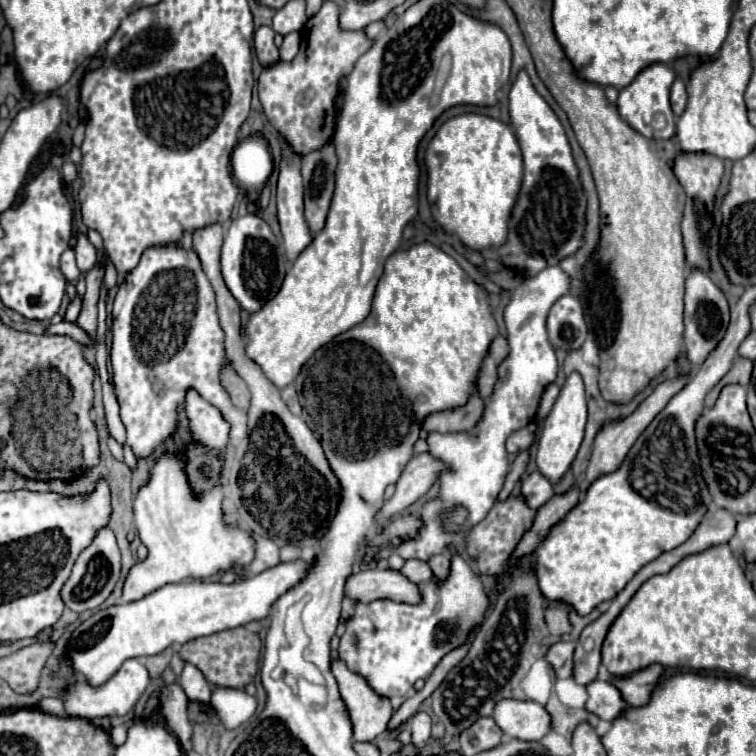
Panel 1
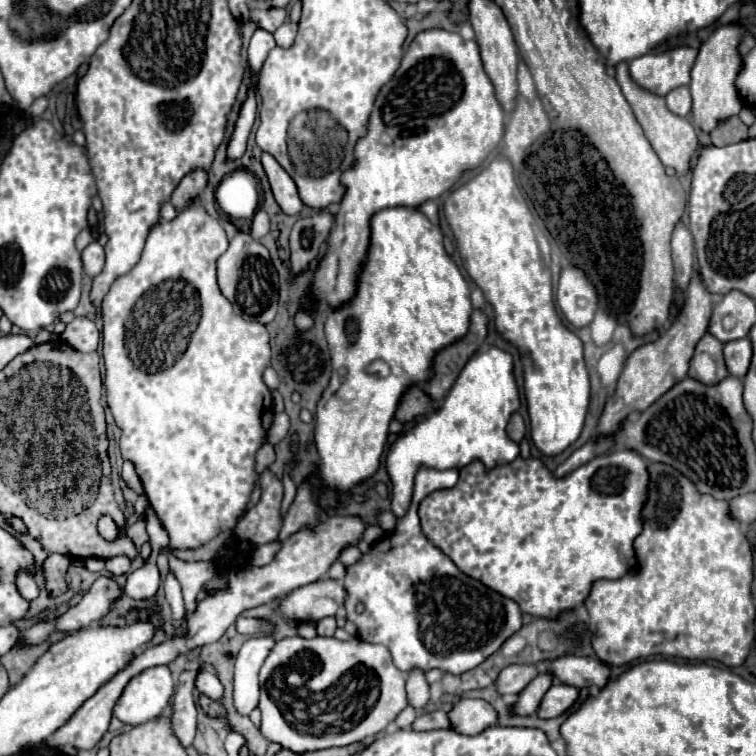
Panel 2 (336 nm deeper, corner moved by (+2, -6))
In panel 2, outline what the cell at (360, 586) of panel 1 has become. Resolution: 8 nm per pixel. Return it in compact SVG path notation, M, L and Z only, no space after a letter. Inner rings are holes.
M321 578L313 584L293 590L287 598L279 600L279 610L295 620L321 620L335 616L345 604L345 588L333 578Z

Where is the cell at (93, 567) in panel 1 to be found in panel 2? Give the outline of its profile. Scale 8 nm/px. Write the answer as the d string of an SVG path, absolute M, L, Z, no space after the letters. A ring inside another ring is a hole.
M17 574L17 586L19 586L19 592L25 600L35 600L39 596L39 588L37 588L35 580L25 574Z

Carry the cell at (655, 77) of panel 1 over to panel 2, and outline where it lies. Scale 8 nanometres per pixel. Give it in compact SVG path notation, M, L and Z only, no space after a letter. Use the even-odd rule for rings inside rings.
M675 48L663 54L645 54L629 62L629 74L641 88L667 96L677 86L689 84L689 72L695 62L697 50Z

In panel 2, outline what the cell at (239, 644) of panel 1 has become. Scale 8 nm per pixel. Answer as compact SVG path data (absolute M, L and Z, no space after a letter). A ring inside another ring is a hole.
M189 670L179 676L177 692L173 696L173 730L179 738L179 742L187 748L193 744L197 729L197 708L193 702L193 688L197 680L199 670Z

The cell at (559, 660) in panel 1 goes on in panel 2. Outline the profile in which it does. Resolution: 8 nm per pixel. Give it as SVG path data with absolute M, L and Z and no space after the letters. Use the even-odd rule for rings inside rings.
M511 664L501 670L497 680L497 690L503 696L521 694L537 674L539 670L535 664Z

